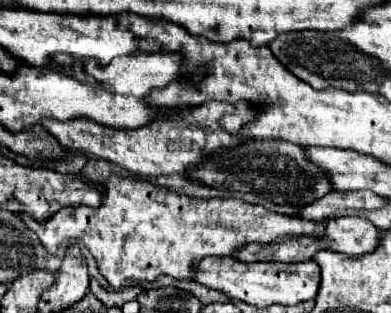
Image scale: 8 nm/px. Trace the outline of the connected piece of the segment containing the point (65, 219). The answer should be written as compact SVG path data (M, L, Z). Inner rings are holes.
M115 175L107 181L105 187L107 187L107 193L105 193L105 197L103 197L103 205L97 207L97 209L95 209L95 207L65 207L65 209L57 211L57 213L55 213L49 221L45 221L45 223L37 223L37 221L29 219L29 217L23 215L23 213L21 213L19 217L23 219L23 223L25 223L31 231L37 233L37 237L41 239L43 247L45 247L49 253L55 253L57 245L59 245L63 239L67 239L67 241L81 241L81 243L84 243L87 249L91 249L91 255L93 255L93 259L95 259L95 263L97 263L101 275L109 281L109 285L111 285L113 289L121 289L125 283L135 283L135 281L149 281L149 283L153 283L153 281L159 279L161 275L169 275L169 277L179 279L179 281L191 281L191 279L195 279L197 265L199 265L199 261L201 261L203 257L233 257L235 251L239 251L239 247L245 247L247 243L271 243L271 241L277 241L279 237L287 237L287 235L307 235L307 237L311 237L311 235L323 235L323 231L325 231L325 223L311 223L311 221L301 219L301 217L279 215L279 213L273 213L273 211L261 207L261 205L251 205L251 203L245 203L245 201L239 201L239 199L191 199L191 197L177 195L177 193L167 191L167 189L161 191L159 187L155 187L155 185L147 183L147 181L121 179L121 177L115 177Z

